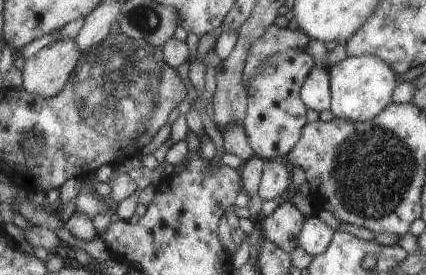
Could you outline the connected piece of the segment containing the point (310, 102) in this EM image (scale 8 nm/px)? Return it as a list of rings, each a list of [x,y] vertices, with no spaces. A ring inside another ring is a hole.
[[[314,67],[301,84],[299,95],[306,109],[323,111],[330,109],[330,82],[328,67]]]

